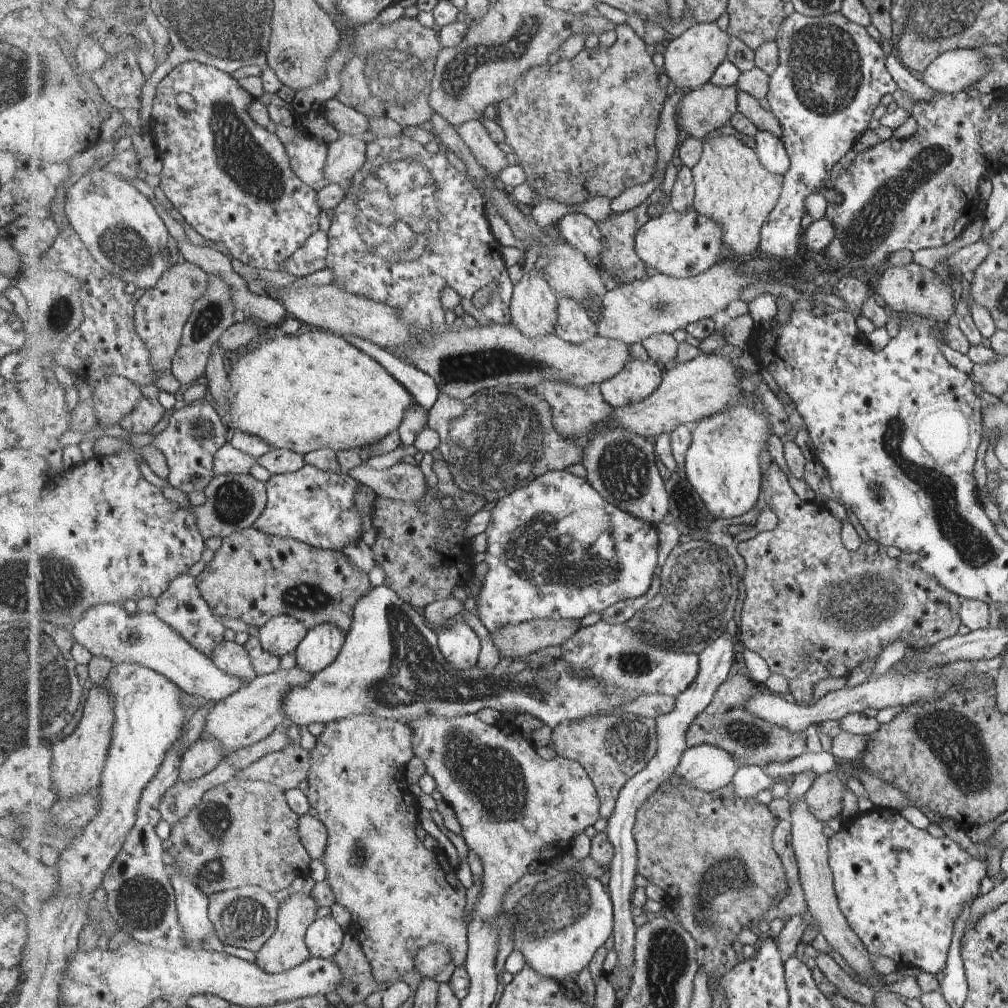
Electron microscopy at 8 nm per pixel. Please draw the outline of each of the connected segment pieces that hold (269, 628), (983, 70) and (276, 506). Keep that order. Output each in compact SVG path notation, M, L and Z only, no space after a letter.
M279 615L259 629L258 637L267 652L281 657L295 653L307 635L308 628L300 620Z
M978 47L955 48L932 60L921 73L921 81L933 92L952 95L967 91L991 70L992 64L993 61L984 56Z
M306 464L293 473L272 475L267 482L268 504L254 527L273 536L295 538L314 548L343 551L363 536L363 514L355 504L361 483L347 472L325 472Z

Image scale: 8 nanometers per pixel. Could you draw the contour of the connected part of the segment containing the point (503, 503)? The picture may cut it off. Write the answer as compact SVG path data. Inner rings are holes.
M555 470L546 472L544 475L539 475L532 481L529 486L519 488L509 494L504 499L500 499L492 509L492 519L489 528L486 530L487 549L485 551L485 561L488 563L489 570L483 578L484 585L481 590L481 598L479 604L474 605L474 609L479 613L482 623L487 627L490 633L500 631L507 624L519 624L533 619L543 620L581 620L587 614L593 612L603 612L609 606L627 600L627 598L639 598L643 594L647 594L651 588L655 588L651 584L651 579L661 572L658 566L658 556L660 547L659 529L652 525L649 521L641 520L624 510L621 510L617 505L609 504L600 492L587 480L587 477L579 477L567 470Z

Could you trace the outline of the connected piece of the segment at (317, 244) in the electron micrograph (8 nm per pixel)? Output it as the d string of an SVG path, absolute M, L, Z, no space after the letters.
M317 231L309 237L309 240L292 256L283 266L283 271L303 278L327 267L330 240L328 233Z

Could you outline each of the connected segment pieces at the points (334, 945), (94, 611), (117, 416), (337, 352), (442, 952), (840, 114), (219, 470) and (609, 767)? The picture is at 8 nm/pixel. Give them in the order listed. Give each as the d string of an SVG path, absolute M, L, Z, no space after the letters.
M327 915L316 920L309 927L306 943L315 958L334 960L343 948L343 941L347 932L339 926L339 922Z
M99 604L93 606L77 624L71 627L77 643L86 646L94 656L107 656L115 665L122 663L140 664L161 673L178 684L183 691L206 700L222 701L246 686L241 678L223 672L212 658L189 644L185 637L172 625L161 620L157 613L137 611L127 614L123 605Z
M115 374L93 385L93 390L97 419L105 425L120 424L143 397L139 385Z
M309 330L298 336L274 332L263 345L251 351L243 350L231 357L228 367L231 385L226 419L228 420L230 428L233 431L243 431L251 436L257 436L257 438L264 440L270 448L293 450L293 452L302 455L321 450L325 446L334 450L336 453L338 451L351 449L358 451L365 450L367 447L381 442L389 433L399 430L401 424L404 423L409 408L416 403L416 400L413 398L413 393L409 392L409 389L405 388L405 385L401 384L401 381L397 380L397 377L393 376L380 361L375 360L373 356L369 356L369 353L363 352L360 348L353 346L351 342L345 340L345 337L341 337L329 331Z
M443 944L425 946L415 958L415 966L422 975L439 983L449 983L457 968L451 952Z
M795 11L781 24L776 43L780 48L780 65L774 72L768 94L770 110L784 127L783 142L791 159L791 168L784 175L784 191L777 206L762 228L760 248L780 262L791 261L802 251L804 236L803 218L807 214L807 198L819 193L831 178L835 164L853 149L855 143L867 132L873 112L881 106L885 96L897 90L896 80L888 72L886 44L877 44L873 36L861 25L855 24L841 11L819 17L811 17Z
M228 442L215 454L213 472L215 477L228 474L249 475L251 468L257 463L258 459L254 456L241 452Z
M631 712L590 715L583 720L570 721L569 725L560 724L553 730L551 742L557 756L584 765L600 796L600 817L609 822L616 810L621 789L657 754L657 721L655 718L638 717Z

